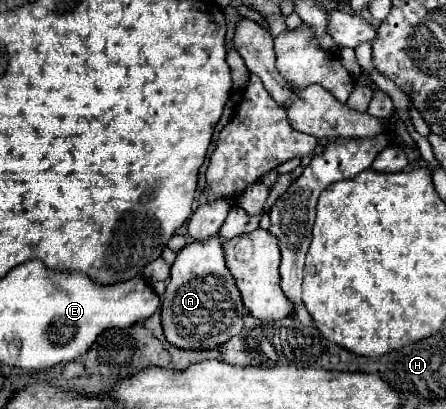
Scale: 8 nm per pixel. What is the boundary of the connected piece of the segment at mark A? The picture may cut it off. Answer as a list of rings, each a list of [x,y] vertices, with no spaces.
[[[212,237],[204,243],[188,243],[178,251],[160,311],[166,341],[180,349],[212,349],[242,331],[244,305],[236,283],[226,269],[220,237]]]

